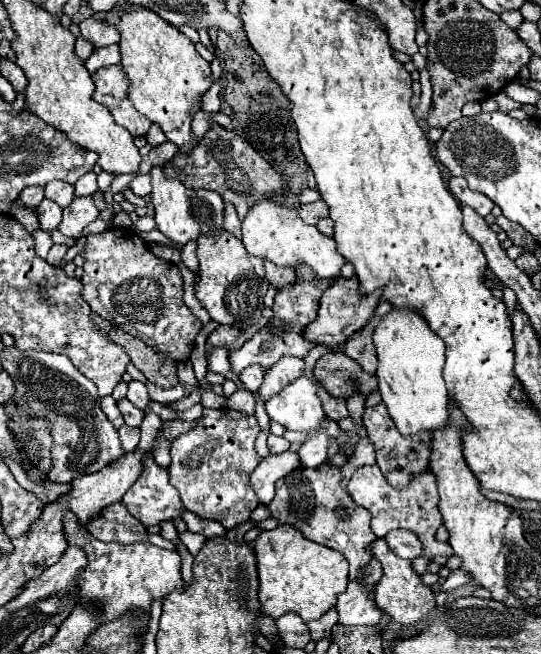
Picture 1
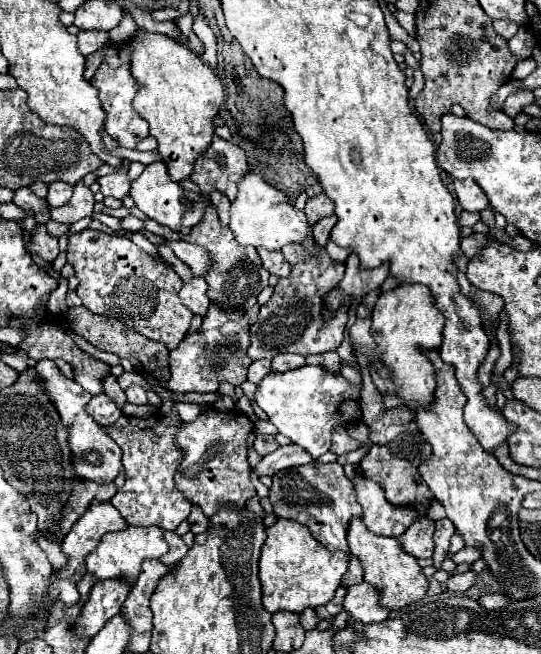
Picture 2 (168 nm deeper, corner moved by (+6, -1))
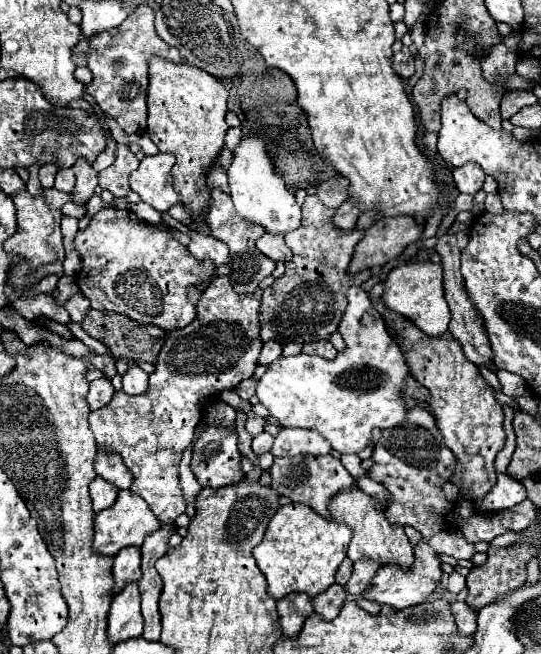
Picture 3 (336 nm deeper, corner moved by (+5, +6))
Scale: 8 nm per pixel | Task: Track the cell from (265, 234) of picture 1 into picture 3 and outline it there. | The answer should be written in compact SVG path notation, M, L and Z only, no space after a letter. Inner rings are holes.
M243 137L241 143L233 149L233 163L227 171L229 187L231 187L231 199L235 205L235 211L251 223L261 225L267 233L279 235L295 229L301 225L301 207L295 203L295 197L287 191L283 179L275 173L265 143L257 137Z

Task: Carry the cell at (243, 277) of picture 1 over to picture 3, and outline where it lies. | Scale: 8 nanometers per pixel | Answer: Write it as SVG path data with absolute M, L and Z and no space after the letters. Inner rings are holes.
M213 189L211 191L211 207L209 207L209 213L205 217L205 223L209 225L211 229L211 237L227 243L229 247L229 261L227 261L227 267L231 267L231 273L229 273L229 279L231 279L231 285L237 293L241 295L251 295L257 291L261 279L269 277L275 269L275 261L271 261L269 257L265 257L261 251L257 251L255 255L255 239L261 237L265 231L261 225L253 225L245 219L241 219L235 209L233 209L233 203L231 203L231 197L227 193L223 193L221 189Z

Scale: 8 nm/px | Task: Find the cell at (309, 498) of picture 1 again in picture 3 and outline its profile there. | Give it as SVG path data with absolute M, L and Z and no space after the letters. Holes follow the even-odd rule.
M323 455L323 457L275 457L273 467L269 469L271 473L271 487L275 493L279 493L281 497L287 497L293 503L303 503L309 505L313 511L317 511L321 517L331 519L329 513L329 501L333 495L345 491L345 489L355 489L355 479L351 477L351 473L341 465L339 459L335 459L333 455Z

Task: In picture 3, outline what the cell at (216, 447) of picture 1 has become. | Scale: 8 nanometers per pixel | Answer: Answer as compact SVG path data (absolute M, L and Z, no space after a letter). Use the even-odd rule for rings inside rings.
M201 421L199 425L201 435L193 445L193 455L191 455L191 471L197 477L201 487L225 487L225 485L235 485L245 479L245 473L241 471L241 453L237 449L237 431L227 429L223 425L211 425L207 421Z

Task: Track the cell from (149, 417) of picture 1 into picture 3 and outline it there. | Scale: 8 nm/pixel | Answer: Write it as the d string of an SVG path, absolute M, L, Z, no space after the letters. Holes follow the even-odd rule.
M131 491L118 492L117 503L101 513L95 515L95 535L93 535L93 551L97 555L117 555L121 549L125 547L141 547L143 539L151 533L155 533L157 529L161 529L161 521L157 521L157 517L153 515L153 511L145 505L145 501L141 501L141 497L133 495Z

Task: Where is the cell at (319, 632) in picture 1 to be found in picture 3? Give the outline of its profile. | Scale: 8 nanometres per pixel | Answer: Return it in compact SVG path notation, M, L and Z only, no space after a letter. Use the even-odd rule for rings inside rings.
M359 559L353 565L353 575L345 585L345 593L347 595L361 595L365 591L365 587L371 583L371 577L375 575L375 571L379 569L377 561L371 559Z

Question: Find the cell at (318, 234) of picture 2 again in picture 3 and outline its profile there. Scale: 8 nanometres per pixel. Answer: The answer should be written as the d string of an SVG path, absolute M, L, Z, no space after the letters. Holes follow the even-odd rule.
M345 201L345 203L335 211L335 215L333 215L333 225L339 227L339 229L351 231L351 229L355 227L355 223L357 223L357 217L359 217L359 209L357 209L355 205L357 205L357 203L351 203L351 205L349 205L349 201Z

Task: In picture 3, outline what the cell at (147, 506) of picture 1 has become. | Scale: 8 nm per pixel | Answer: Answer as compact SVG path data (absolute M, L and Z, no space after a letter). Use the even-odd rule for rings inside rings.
M217 277L211 281L207 291L201 295L197 303L197 317L185 329L177 329L167 333L165 345L157 357L155 373L149 377L147 395L125 395L115 393L113 401L89 415L89 427L95 435L97 445L107 451L115 451L123 457L127 469L133 473L133 485L129 491L147 501L149 509L163 525L173 525L179 515L185 513L187 501L181 491L179 479L179 463L183 451L193 441L193 431L203 415L197 403L203 399L215 399L223 389L235 389L243 379L253 377L257 367L259 351L263 343L259 341L259 301L253 295L237 295L229 283L229 277Z

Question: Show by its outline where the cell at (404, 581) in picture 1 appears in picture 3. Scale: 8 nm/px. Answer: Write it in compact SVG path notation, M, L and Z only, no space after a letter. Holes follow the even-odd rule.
M355 489L355 491L339 493L329 503L329 511L331 511L333 521L345 523L353 531L353 539L351 539L349 551L347 551L347 557L351 561L359 561L361 557L369 557L373 561L381 561L381 565L393 563L393 565L399 565L401 569L409 569L413 565L415 555L413 555L413 547L409 545L405 531L401 527L389 525L383 511L379 511L377 505L371 501L371 497L365 495L363 491Z

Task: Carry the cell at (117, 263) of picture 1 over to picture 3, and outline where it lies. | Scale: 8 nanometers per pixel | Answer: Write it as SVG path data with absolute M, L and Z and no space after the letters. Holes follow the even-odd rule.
M101 209L91 223L77 231L73 249L81 257L77 285L89 299L91 309L105 309L131 317L143 325L157 325L163 331L183 329L195 319L195 305L187 299L187 287L211 279L215 265L197 261L175 241L169 231L151 227L131 211Z

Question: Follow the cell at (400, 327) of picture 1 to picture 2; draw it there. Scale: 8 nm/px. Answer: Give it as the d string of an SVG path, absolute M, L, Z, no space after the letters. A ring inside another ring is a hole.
M400 284L378 296L372 310L372 336L380 348L382 362L392 374L398 386L398 396L404 398L406 406L416 412L432 402L436 390L436 372L420 348L440 348L444 330L444 316L436 308L432 292L424 284Z

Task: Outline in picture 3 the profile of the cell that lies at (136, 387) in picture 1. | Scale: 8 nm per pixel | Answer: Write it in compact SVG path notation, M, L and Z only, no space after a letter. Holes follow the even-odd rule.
M131 365L129 371L123 375L123 393L141 395L145 393L145 389L149 389L149 375L141 367Z

